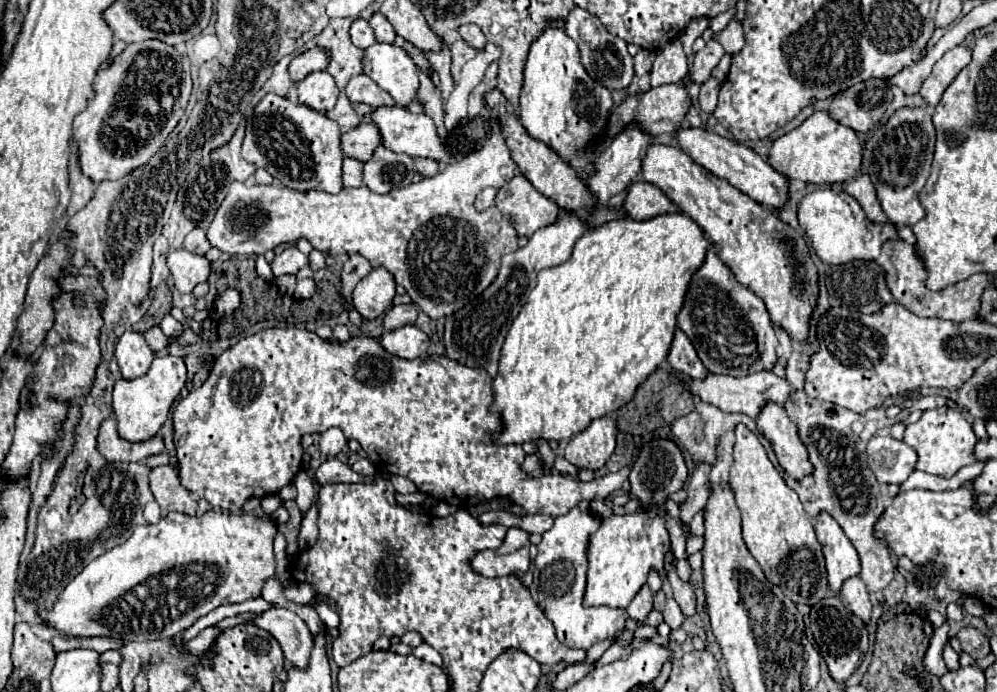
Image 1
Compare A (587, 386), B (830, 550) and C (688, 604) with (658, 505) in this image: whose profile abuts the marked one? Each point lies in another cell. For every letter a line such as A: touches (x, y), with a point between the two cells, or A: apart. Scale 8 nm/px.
A: apart
B: apart
C: touches (665, 560)

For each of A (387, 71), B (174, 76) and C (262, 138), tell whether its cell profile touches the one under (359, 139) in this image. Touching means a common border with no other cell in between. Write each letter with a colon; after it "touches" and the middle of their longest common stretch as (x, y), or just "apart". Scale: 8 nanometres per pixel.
A: apart
B: apart
C: touches (340, 145)

